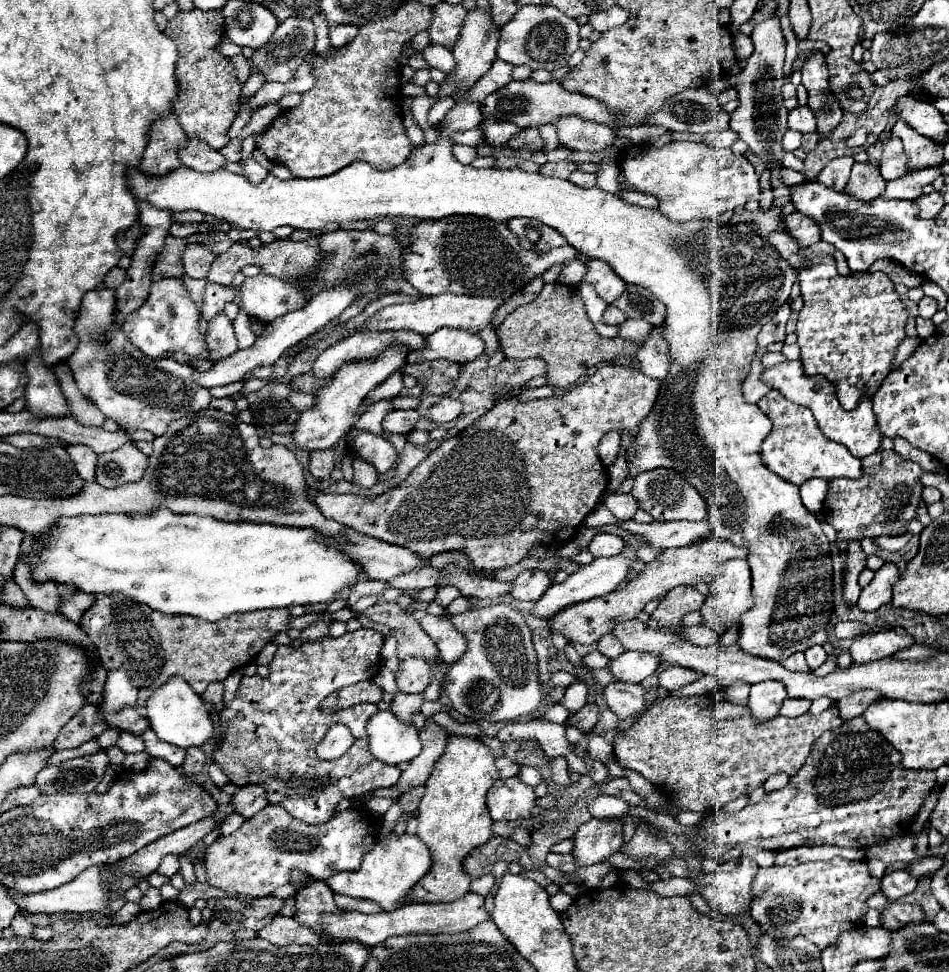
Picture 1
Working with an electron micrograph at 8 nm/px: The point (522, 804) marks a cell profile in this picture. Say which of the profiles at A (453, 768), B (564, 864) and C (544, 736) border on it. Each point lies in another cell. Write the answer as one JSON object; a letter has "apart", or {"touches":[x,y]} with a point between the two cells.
{"A":{"touches":[485,800]},"B":"apart","C":"apart"}

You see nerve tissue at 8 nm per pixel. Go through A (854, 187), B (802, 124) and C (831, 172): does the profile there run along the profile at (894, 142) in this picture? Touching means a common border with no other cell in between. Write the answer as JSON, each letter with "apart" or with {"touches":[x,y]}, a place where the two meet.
{"A":{"touches":[880,172]},"B":"apart","C":"apart"}

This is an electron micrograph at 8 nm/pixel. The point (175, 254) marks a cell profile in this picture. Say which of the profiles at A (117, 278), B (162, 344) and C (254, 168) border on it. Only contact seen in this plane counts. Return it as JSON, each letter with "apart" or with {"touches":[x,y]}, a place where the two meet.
{"A":"apart","B":{"touches":[165,278]},"C":"apart"}

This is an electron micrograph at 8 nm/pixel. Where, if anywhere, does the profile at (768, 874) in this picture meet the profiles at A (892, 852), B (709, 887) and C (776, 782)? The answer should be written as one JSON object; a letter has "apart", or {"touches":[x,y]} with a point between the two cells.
{"A":{"touches":[869,872]},"B":{"touches":[752,889]},"C":"apart"}

